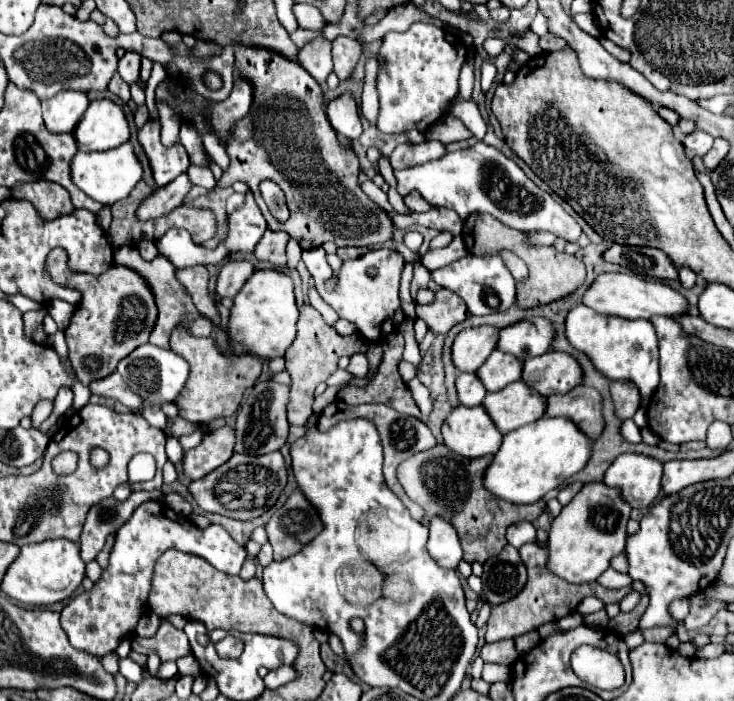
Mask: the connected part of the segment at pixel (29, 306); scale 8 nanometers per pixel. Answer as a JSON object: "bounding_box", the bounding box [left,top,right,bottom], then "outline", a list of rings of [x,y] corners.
{"bounding_box":[7,296,45,312],"outline":[[[7,296],[7,298],[9,298],[9,302],[17,304],[17,308],[21,312],[27,312],[27,310],[43,310],[45,308],[43,304],[35,304],[35,300],[29,300],[25,296]]]}

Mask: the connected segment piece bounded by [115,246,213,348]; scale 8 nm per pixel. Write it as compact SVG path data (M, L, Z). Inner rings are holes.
M123 246L123 248L119 248L119 250L115 252L115 262L137 270L137 272L149 282L149 286L153 288L153 294L155 294L157 306L159 306L159 318L157 318L155 330L153 330L153 334L151 334L151 338L149 338L151 344L161 346L161 348L169 348L169 336L171 336L171 330L173 330L177 324L189 324L189 332L191 332L193 336L211 336L211 332L213 332L213 322L197 312L197 308L193 306L193 302L189 300L189 294L185 292L185 286L183 286L183 284L177 280L177 276L175 276L175 270L177 270L177 268L175 268L165 256L159 254L153 262L147 262L147 260L143 260L143 258L139 256L137 248L133 248L133 246Z

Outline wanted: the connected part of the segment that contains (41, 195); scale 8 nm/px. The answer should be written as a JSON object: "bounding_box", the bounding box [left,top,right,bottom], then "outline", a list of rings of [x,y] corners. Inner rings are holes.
{"bounding_box":[11,180,73,220],"outline":[[[49,180],[19,183],[11,191],[13,198],[29,200],[41,212],[41,216],[45,220],[73,212],[69,192],[65,188],[61,188],[59,184]]]}

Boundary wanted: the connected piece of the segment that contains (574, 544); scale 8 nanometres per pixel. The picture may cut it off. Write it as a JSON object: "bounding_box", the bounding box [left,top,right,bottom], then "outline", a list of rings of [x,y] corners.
{"bounding_box":[547,482,631,584],"outline":[[[603,482],[585,484],[551,522],[547,540],[549,568],[573,584],[597,580],[609,568],[609,560],[625,550],[629,514],[631,508],[621,500],[619,488],[609,488]]]}

